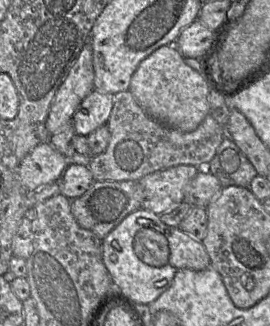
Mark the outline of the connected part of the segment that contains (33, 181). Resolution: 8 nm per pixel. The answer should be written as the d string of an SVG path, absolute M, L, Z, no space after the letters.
M43 142L22 160L18 170L20 182L28 191L58 182L69 163L50 142Z

